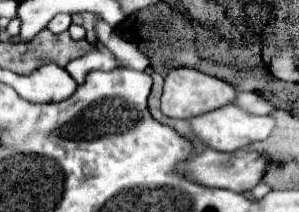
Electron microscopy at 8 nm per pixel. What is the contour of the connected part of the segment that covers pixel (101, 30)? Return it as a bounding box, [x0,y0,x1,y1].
[95,19,151,71]

